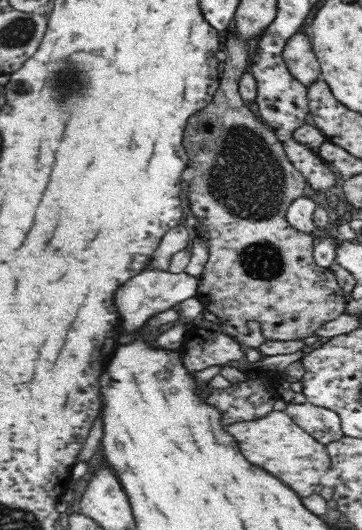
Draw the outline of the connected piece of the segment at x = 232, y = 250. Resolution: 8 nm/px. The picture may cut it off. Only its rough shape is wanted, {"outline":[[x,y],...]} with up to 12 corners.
{"outline":[[250,43],[188,118],[196,297],[266,341],[315,335],[343,289],[287,220],[306,178],[244,106]]}

